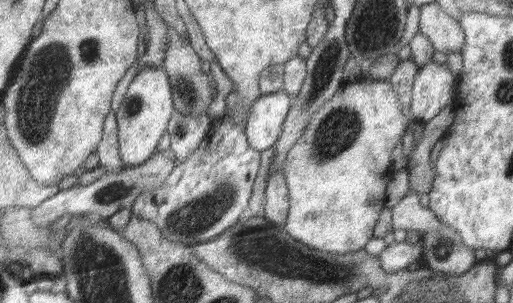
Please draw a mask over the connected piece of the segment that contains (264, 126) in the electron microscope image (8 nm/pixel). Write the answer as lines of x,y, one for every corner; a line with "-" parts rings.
285,90
263,94
255,102
247,129
253,148
263,152
278,144
291,105
291,97

